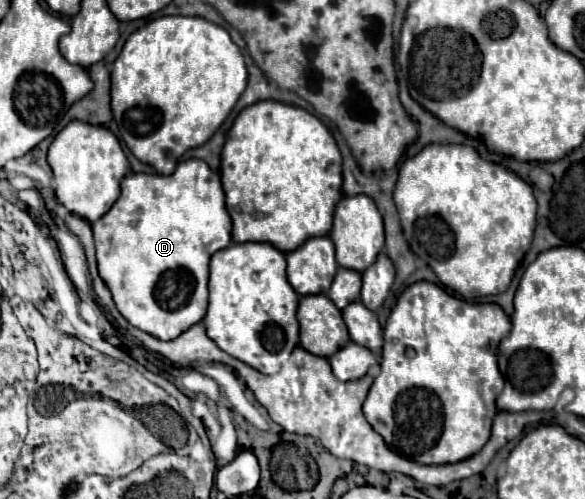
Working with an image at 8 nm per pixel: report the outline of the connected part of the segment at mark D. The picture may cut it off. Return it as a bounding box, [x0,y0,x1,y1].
[92,158,232,340]

